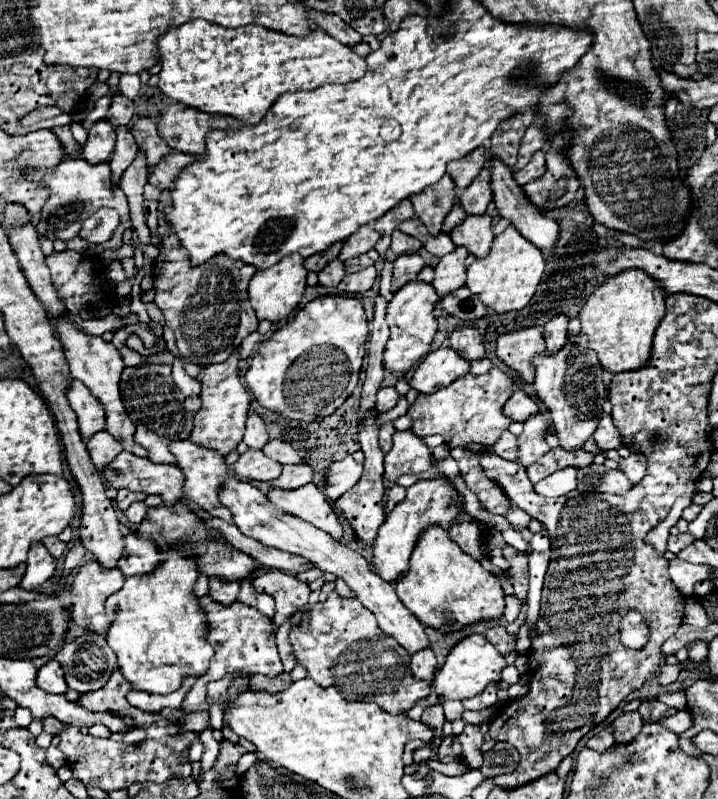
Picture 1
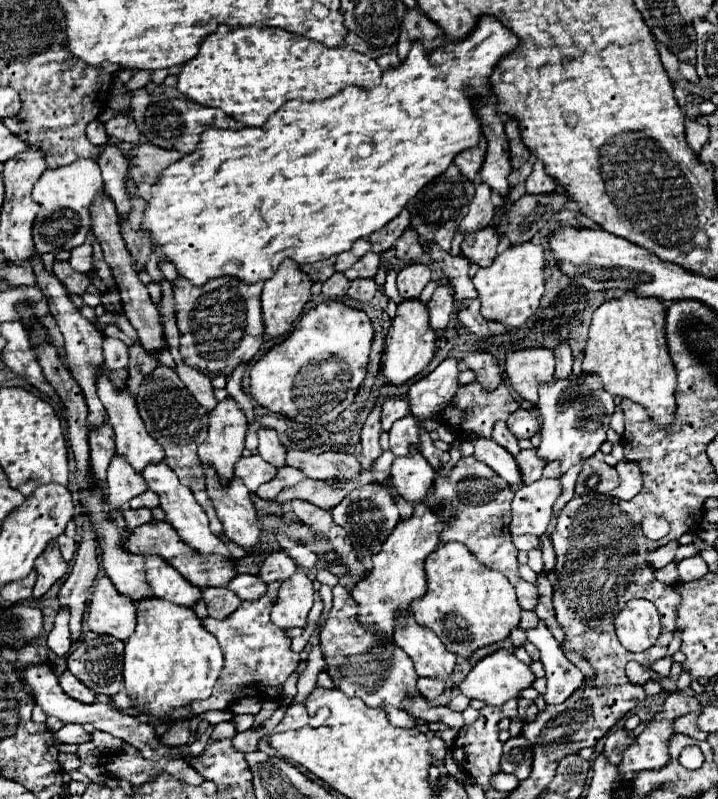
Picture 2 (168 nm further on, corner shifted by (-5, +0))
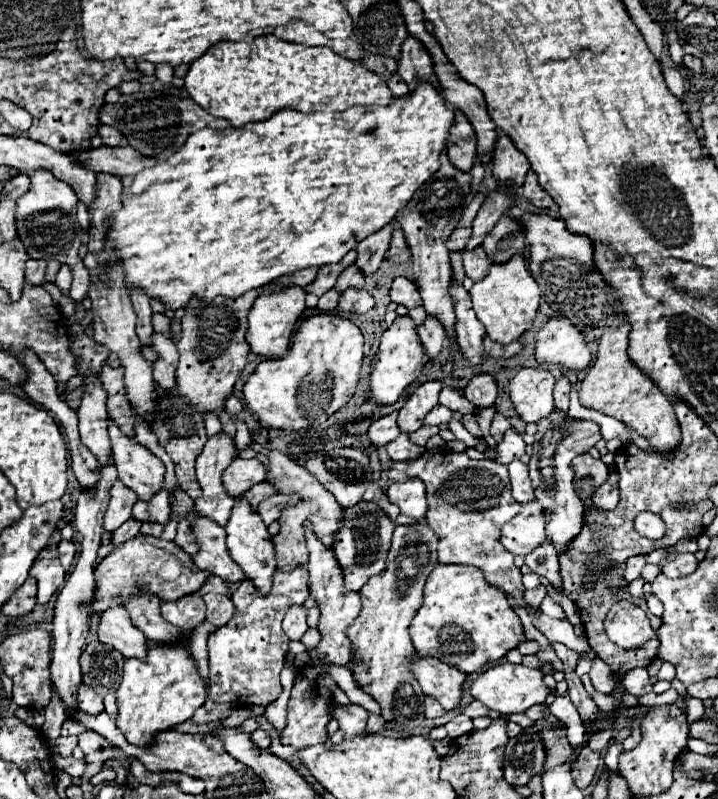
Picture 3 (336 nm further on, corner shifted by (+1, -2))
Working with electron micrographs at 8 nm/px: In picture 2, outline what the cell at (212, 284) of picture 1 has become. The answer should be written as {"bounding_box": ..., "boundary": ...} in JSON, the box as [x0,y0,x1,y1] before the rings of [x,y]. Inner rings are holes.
{"bounding_box":[173,275,265,375],"boundary":[[[231,275],[209,279],[203,287],[191,285],[185,277],[177,277],[173,299],[181,339],[179,351],[189,367],[205,375],[231,375],[239,363],[253,359],[265,337],[259,305],[261,287],[263,281],[245,283]]]}

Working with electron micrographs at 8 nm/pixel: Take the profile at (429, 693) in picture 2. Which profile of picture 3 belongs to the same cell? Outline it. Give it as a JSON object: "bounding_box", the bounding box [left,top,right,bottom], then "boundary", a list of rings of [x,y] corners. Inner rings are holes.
{"bounding_box":[425,697,445,719],"boundary":[[[425,697],[425,717],[435,719],[435,717],[441,717],[441,715],[445,715],[445,711],[439,705],[439,701],[435,701],[433,697]]]}

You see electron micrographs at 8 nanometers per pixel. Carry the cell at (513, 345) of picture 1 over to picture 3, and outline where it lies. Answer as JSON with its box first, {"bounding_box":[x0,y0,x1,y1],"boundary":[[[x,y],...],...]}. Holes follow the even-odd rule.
{"bounding_box":[511,369,555,423],"boundary":[[[519,369],[511,379],[511,401],[519,417],[529,423],[537,423],[555,409],[553,401],[555,377],[547,369]]]}

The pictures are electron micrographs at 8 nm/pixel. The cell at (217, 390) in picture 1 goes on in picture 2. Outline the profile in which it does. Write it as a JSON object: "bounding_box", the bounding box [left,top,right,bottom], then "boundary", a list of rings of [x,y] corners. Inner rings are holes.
{"bounding_box":[199,397,249,481],"boundary":[[[233,397],[219,401],[215,405],[215,409],[209,411],[207,415],[209,415],[209,435],[199,445],[199,459],[201,459],[201,463],[213,465],[217,469],[221,481],[229,481],[233,477],[233,467],[241,459],[241,453],[245,449],[245,435],[247,435],[249,423],[247,423],[243,409],[237,405],[237,401]]]}

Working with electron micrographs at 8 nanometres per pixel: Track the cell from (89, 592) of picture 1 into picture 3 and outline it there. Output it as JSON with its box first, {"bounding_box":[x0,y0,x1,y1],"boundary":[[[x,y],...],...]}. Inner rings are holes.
{"bounding_box":[99,607,147,659],"boundary":[[[111,607],[107,613],[101,613],[99,641],[119,651],[123,657],[131,659],[145,659],[147,657],[147,639],[145,635],[131,623],[131,617],[125,607]]]}

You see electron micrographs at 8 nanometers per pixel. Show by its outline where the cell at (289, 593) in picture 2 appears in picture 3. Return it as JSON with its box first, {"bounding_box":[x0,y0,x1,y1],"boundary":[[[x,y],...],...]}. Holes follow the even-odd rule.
{"bounding_box":[283,607,307,641],"boundary":[[[291,607],[287,611],[285,621],[283,621],[283,629],[285,629],[285,633],[287,633],[289,639],[299,641],[303,637],[303,633],[307,631],[305,615],[307,615],[307,609],[305,607]]]}

